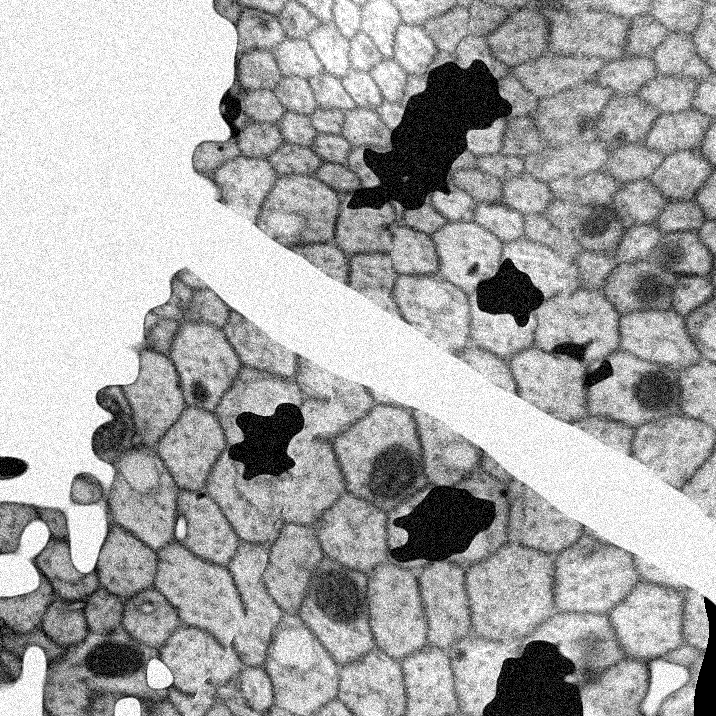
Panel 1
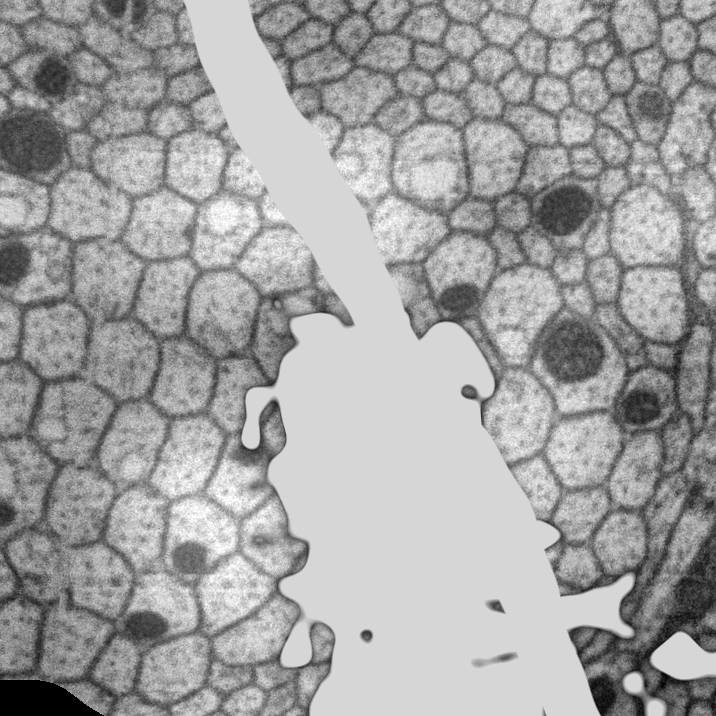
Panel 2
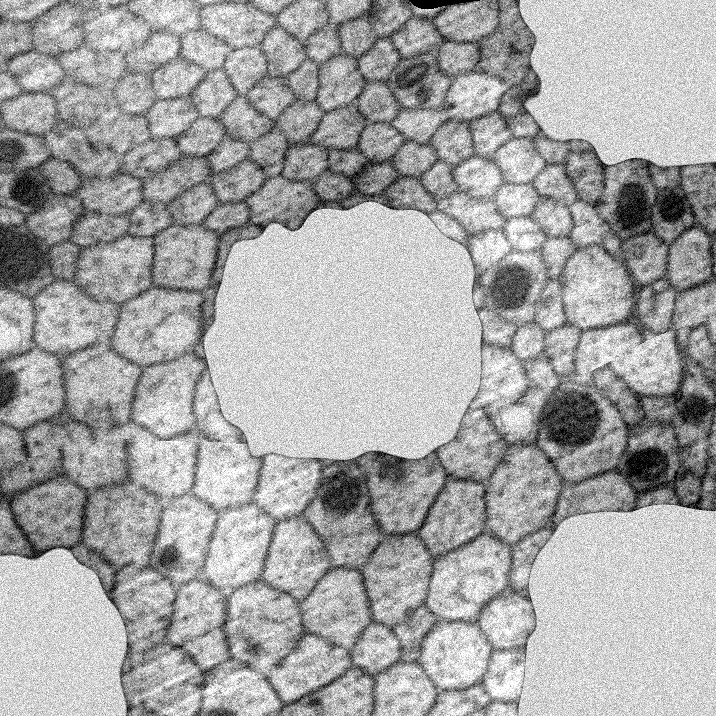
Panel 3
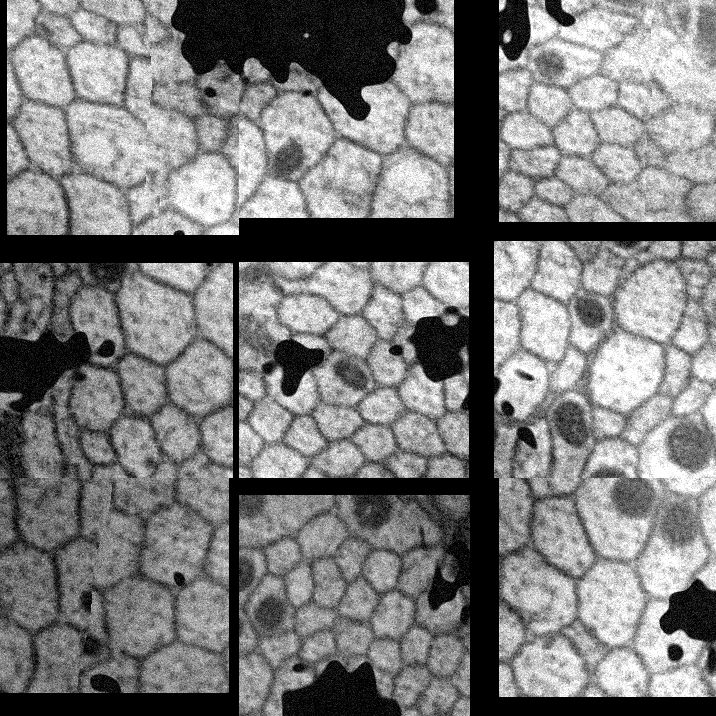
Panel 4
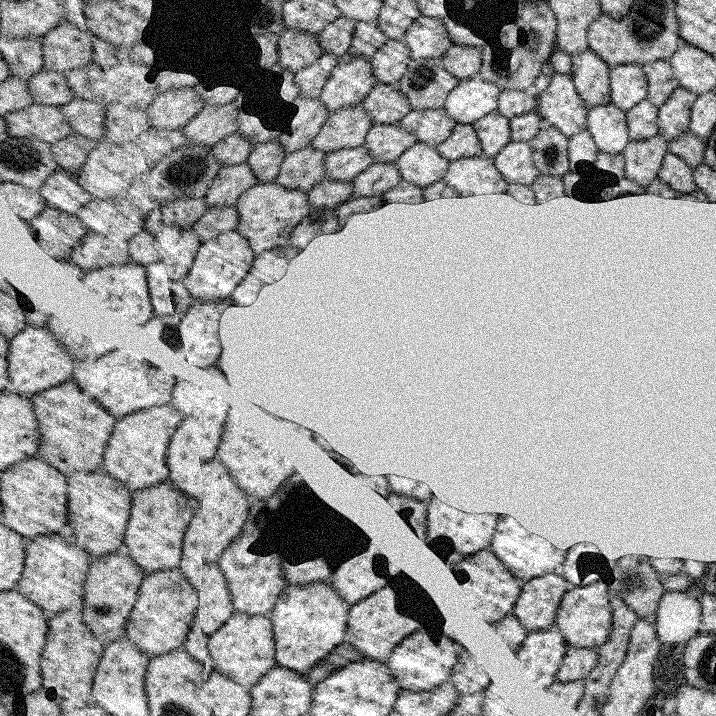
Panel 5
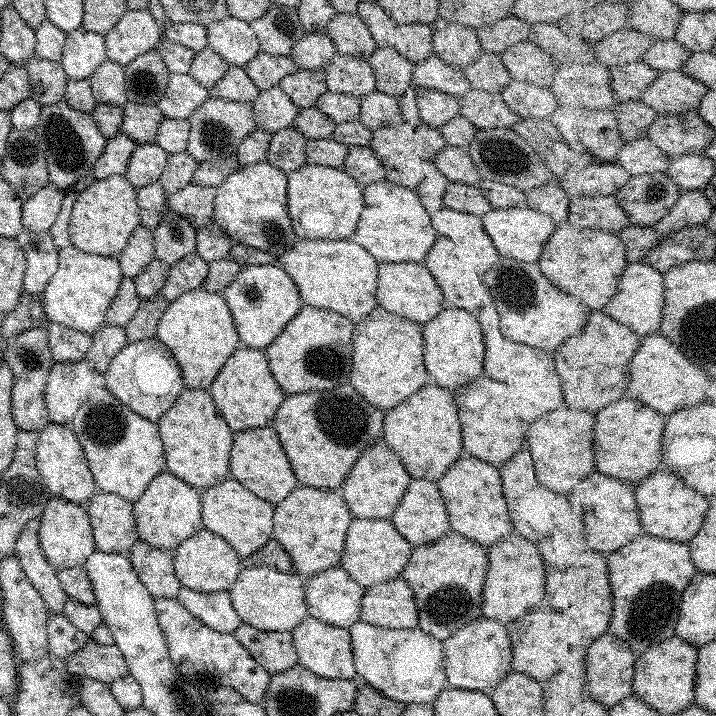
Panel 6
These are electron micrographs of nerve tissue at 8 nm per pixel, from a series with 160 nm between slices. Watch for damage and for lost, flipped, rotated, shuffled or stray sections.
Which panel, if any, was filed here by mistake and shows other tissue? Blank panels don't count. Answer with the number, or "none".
none

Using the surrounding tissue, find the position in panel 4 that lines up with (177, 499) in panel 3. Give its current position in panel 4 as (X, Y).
(88, 539)

